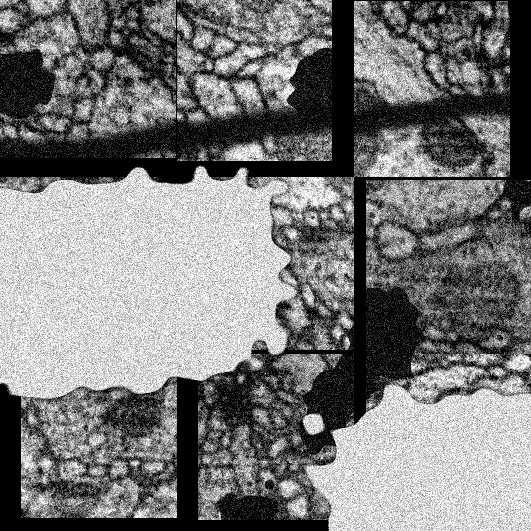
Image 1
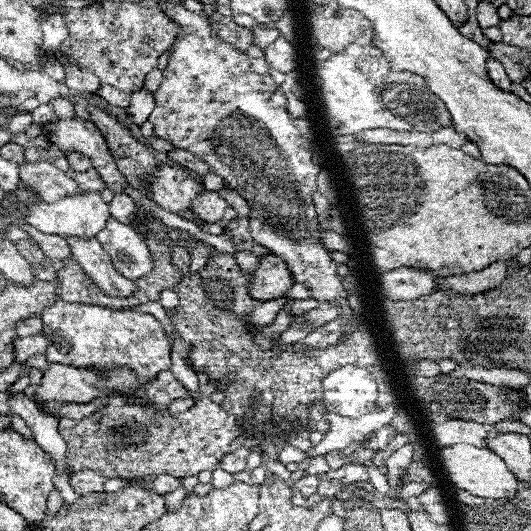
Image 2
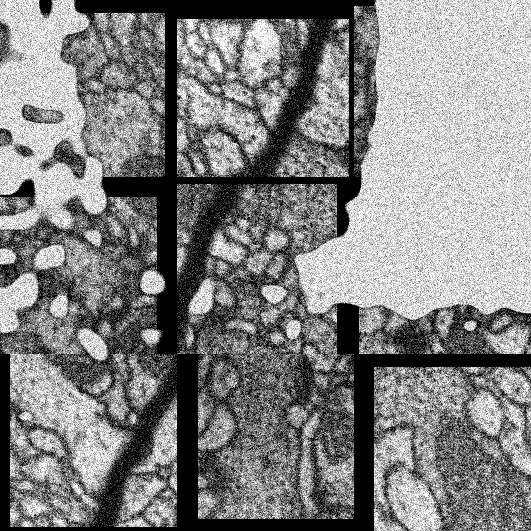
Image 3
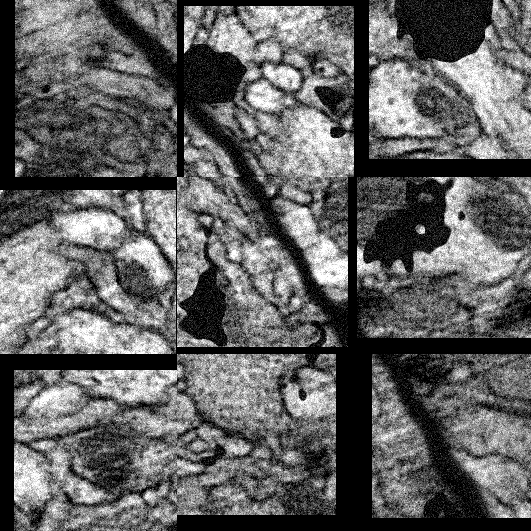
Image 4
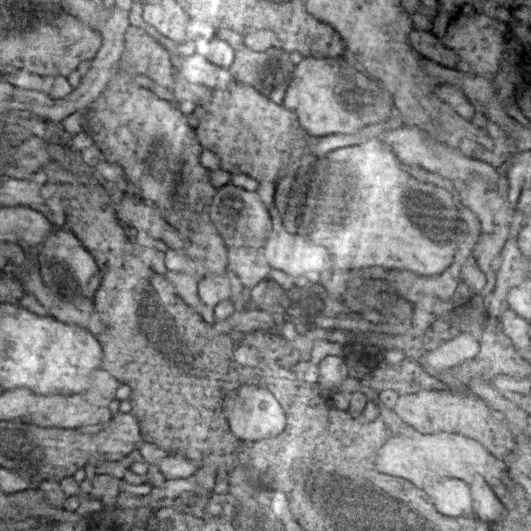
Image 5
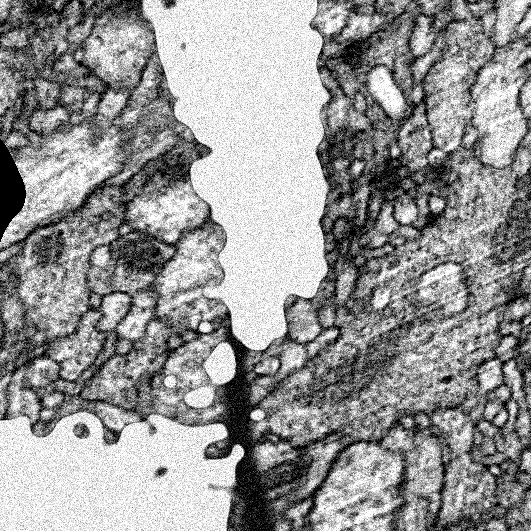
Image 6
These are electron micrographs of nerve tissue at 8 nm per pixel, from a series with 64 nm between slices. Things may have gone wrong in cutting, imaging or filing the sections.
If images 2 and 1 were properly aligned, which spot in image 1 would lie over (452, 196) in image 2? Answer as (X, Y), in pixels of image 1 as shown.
(392, 145)

